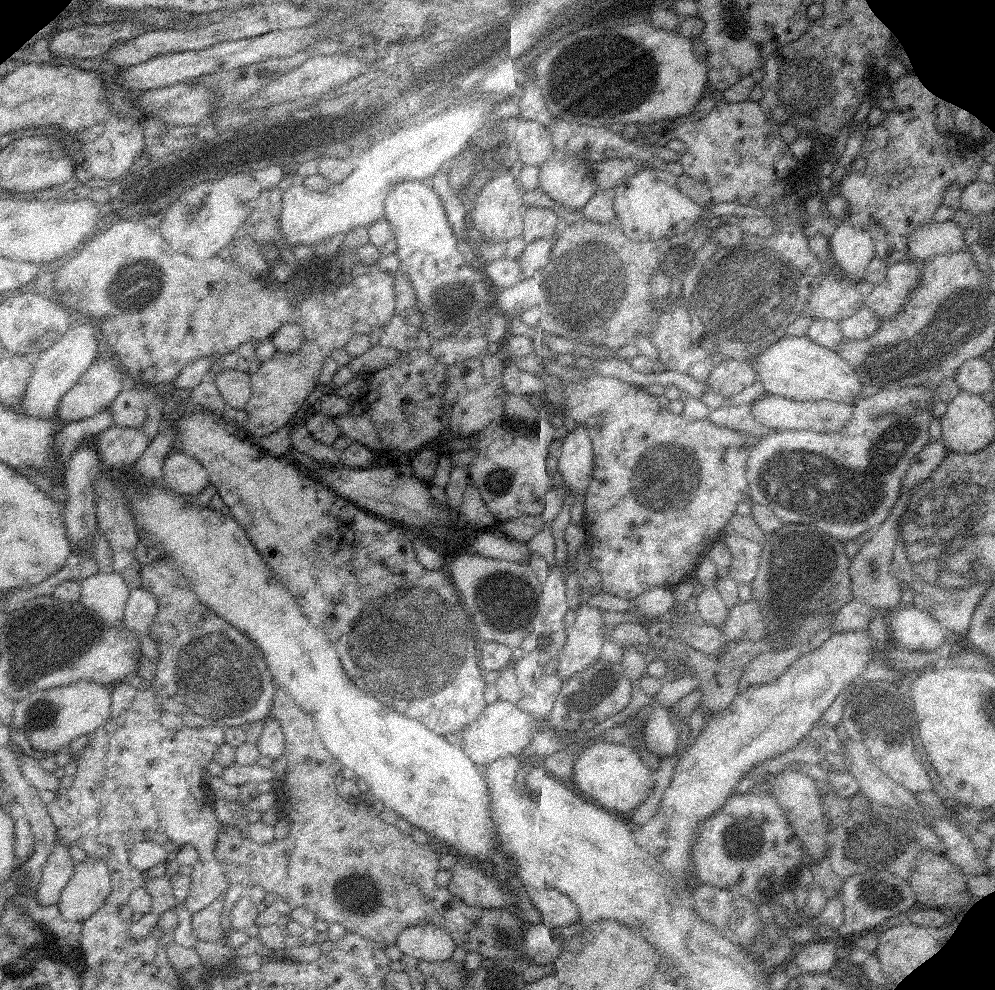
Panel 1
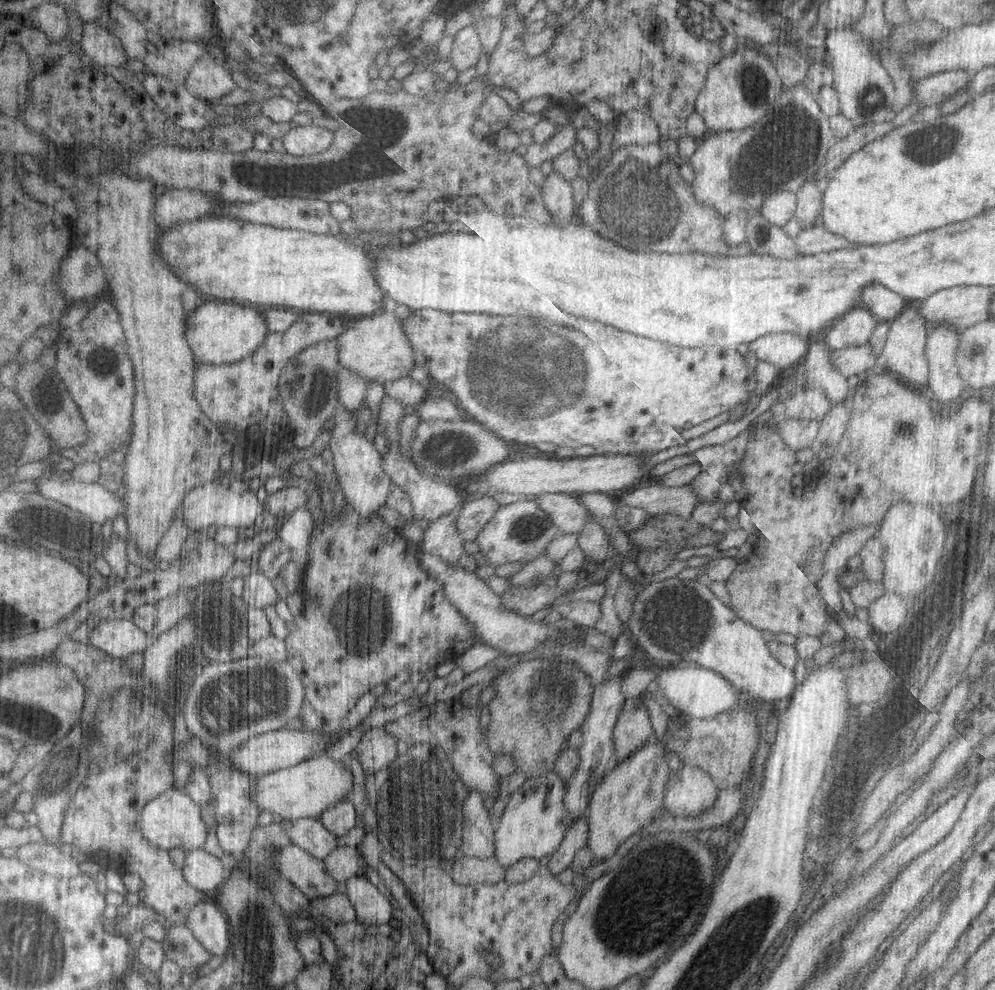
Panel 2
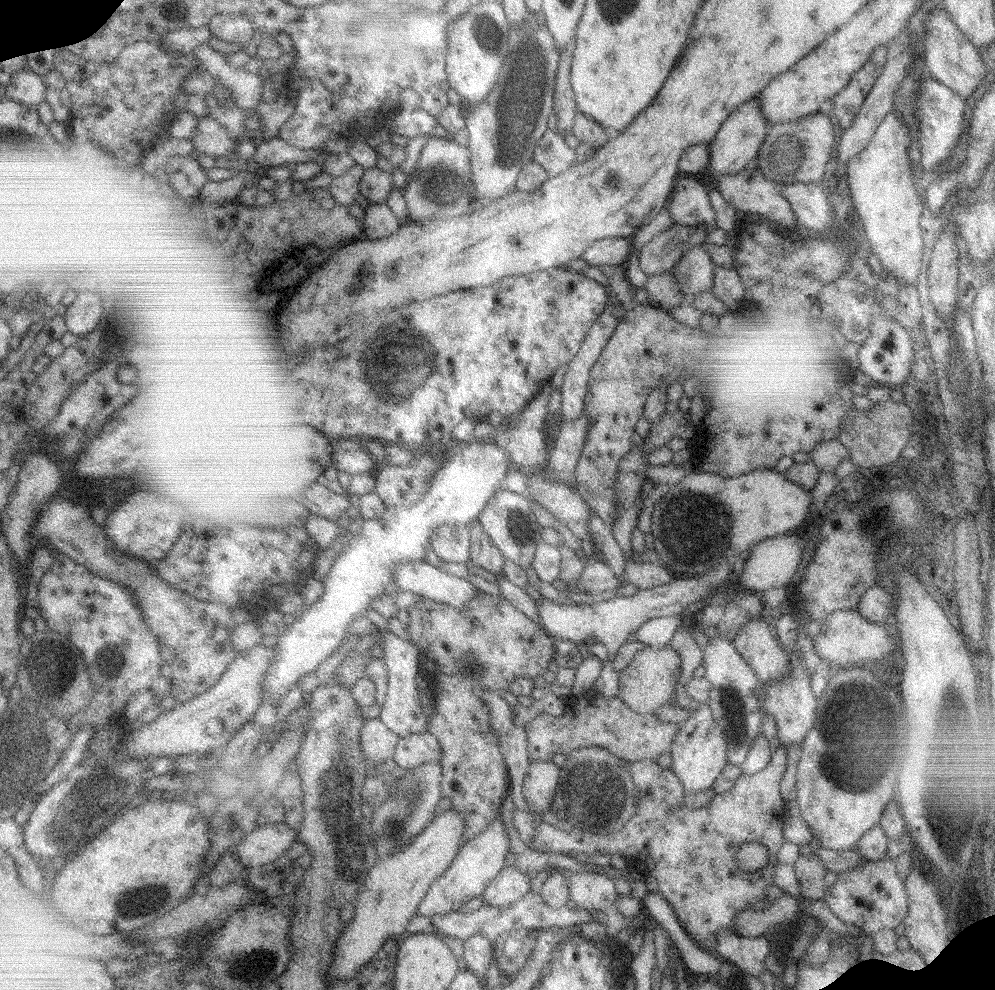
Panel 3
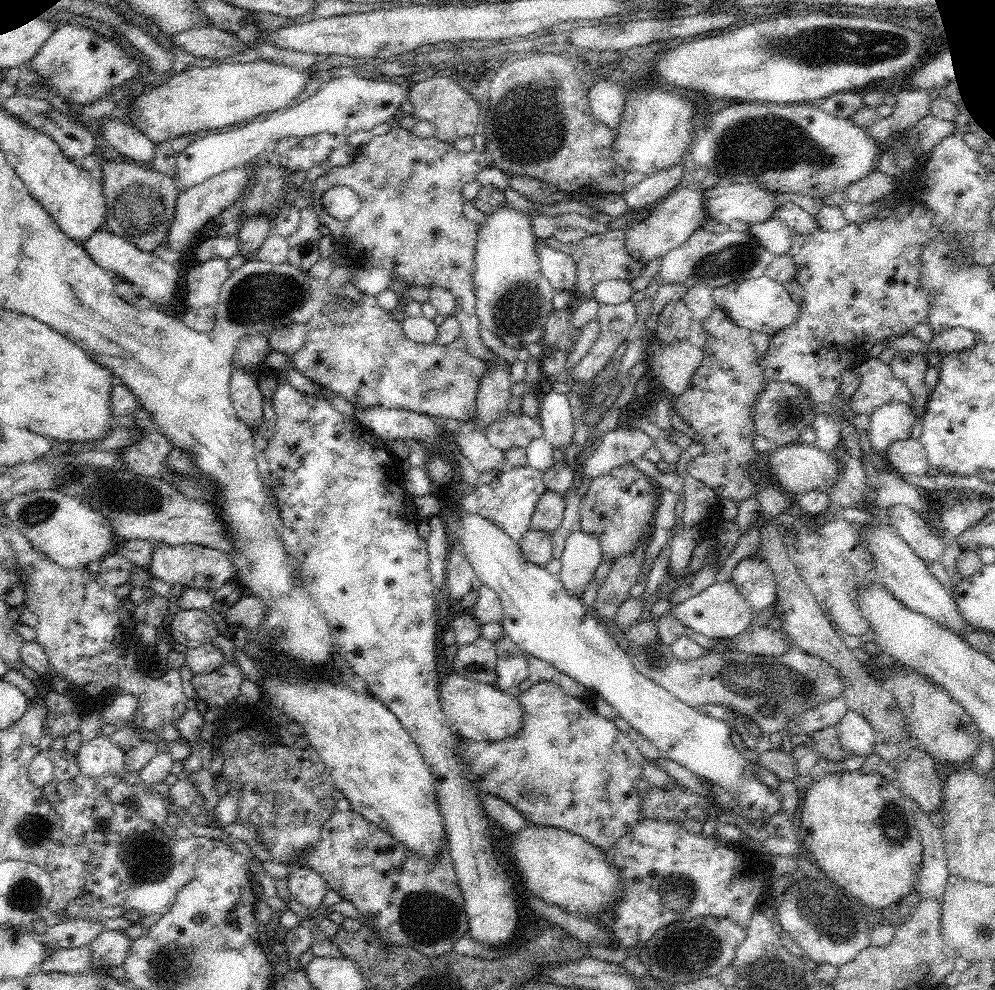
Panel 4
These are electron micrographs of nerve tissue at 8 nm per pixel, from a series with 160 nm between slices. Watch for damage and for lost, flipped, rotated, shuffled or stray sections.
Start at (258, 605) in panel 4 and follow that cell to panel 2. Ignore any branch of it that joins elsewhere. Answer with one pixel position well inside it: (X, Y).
(559, 193)

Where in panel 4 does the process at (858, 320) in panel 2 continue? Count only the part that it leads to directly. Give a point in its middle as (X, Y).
(203, 282)

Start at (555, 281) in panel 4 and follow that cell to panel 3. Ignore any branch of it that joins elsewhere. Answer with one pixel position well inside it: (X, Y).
(610, 624)

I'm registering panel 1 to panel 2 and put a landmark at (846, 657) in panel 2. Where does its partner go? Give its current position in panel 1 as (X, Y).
(332, 200)

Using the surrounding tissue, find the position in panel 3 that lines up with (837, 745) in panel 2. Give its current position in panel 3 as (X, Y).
(903, 504)

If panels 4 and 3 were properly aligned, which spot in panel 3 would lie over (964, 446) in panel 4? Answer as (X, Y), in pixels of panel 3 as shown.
(556, 954)

